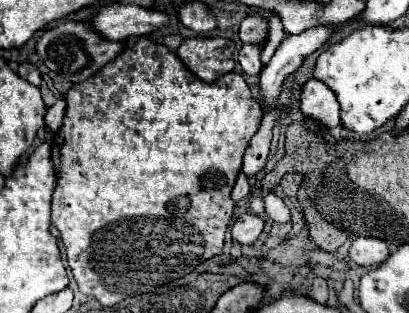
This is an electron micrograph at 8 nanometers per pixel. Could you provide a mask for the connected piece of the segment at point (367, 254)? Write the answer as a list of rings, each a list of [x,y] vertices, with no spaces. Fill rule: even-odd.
[[[358,238],[350,246],[350,258],[360,266],[382,264],[388,258],[388,254],[388,244],[378,238]]]

